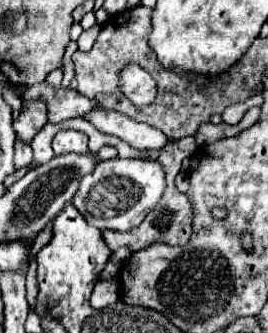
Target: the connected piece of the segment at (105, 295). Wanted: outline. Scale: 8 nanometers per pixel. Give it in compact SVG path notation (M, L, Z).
M118 277L98 281L90 301L92 301L94 307L108 307L108 305L120 301L120 281L118 281Z

